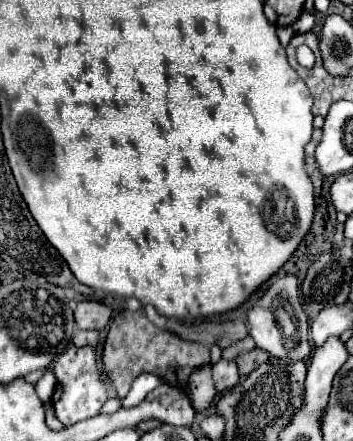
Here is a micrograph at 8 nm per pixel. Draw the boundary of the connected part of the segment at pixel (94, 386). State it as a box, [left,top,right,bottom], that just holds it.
[53,345,109,425]

